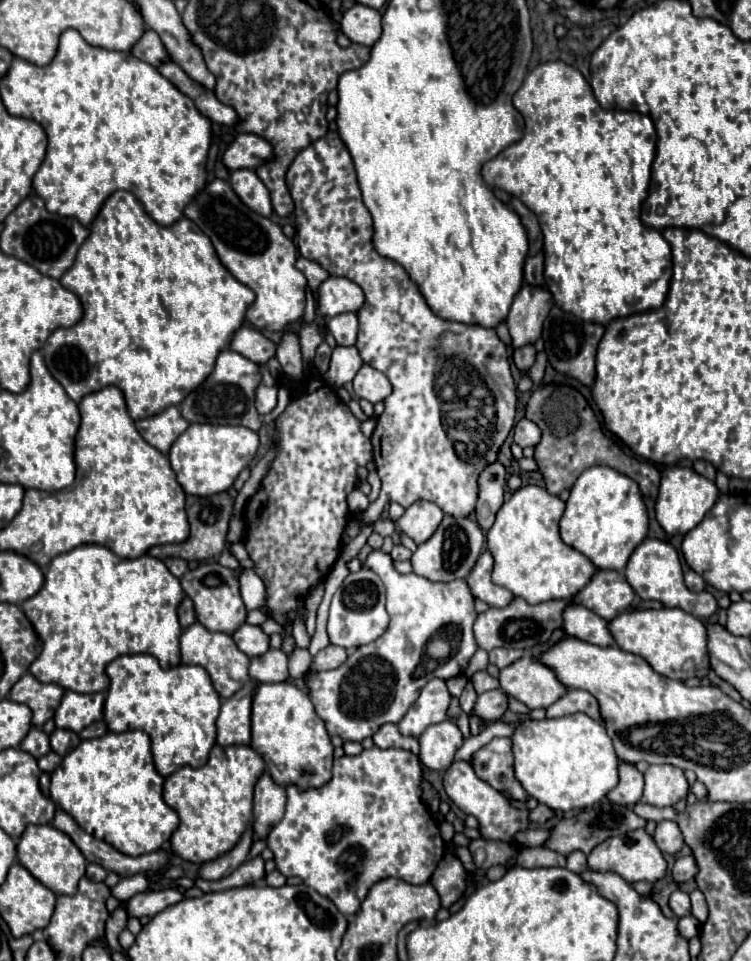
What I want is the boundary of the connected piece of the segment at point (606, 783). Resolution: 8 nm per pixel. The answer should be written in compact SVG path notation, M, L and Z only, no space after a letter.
M569 714L561 718L525 720L515 728L513 742L513 770L525 792L537 798L551 810L589 808L599 802L617 782L617 764L611 738L605 726L587 714Z

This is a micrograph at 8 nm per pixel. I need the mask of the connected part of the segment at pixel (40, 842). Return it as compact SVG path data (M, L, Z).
M29 824L25 828L25 832L17 842L17 860L57 896L75 894L77 882L81 876L85 876L85 866L87 866L87 860L83 858L79 848L75 848L71 838L59 832L57 828L53 828L51 824L43 824L43 826Z

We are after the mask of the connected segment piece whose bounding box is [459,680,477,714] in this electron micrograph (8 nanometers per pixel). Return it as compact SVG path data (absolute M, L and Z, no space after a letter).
M469 680L469 682L467 682L467 686L465 686L465 690L463 690L463 694L459 696L461 710L463 710L465 714L469 714L469 712L471 712L471 708L473 708L473 704L475 704L475 700L477 700L477 694L475 694L473 684L471 684L471 680Z

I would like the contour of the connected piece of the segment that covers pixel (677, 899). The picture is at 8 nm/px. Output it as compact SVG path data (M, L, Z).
M679 888L671 894L671 898L669 898L669 906L671 906L671 910L675 912L675 916L677 916L677 918L691 914L689 894L687 894L687 892L683 892L683 890L679 890Z

